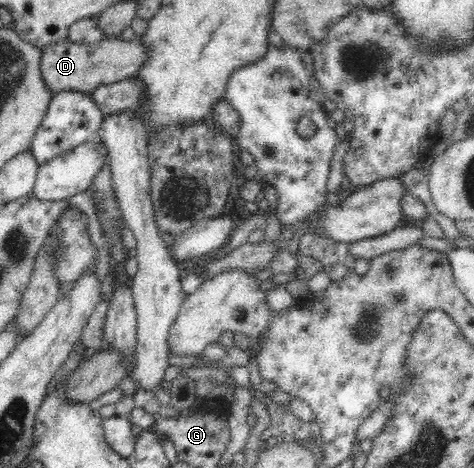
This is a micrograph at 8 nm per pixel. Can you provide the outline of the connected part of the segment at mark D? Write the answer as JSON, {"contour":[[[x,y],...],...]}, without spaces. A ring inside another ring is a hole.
{"contour":[[[111,37],[93,45],[76,44],[66,38],[64,41],[42,49],[40,77],[52,96],[62,91],[90,93],[100,85],[132,79],[144,60],[146,60],[146,47],[142,45],[138,37],[132,41]]]}

